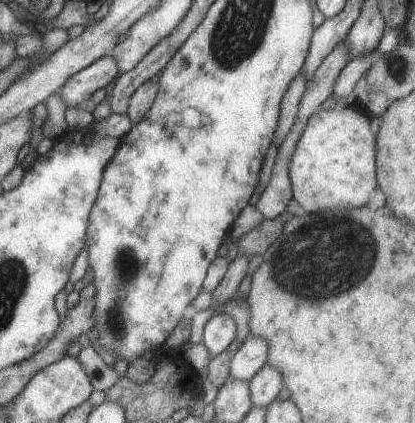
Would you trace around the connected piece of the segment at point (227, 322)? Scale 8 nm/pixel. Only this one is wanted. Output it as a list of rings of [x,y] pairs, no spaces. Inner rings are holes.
[[[227,314],[214,315],[204,327],[203,344],[208,349],[210,357],[220,355],[237,337],[237,326],[234,319]]]

